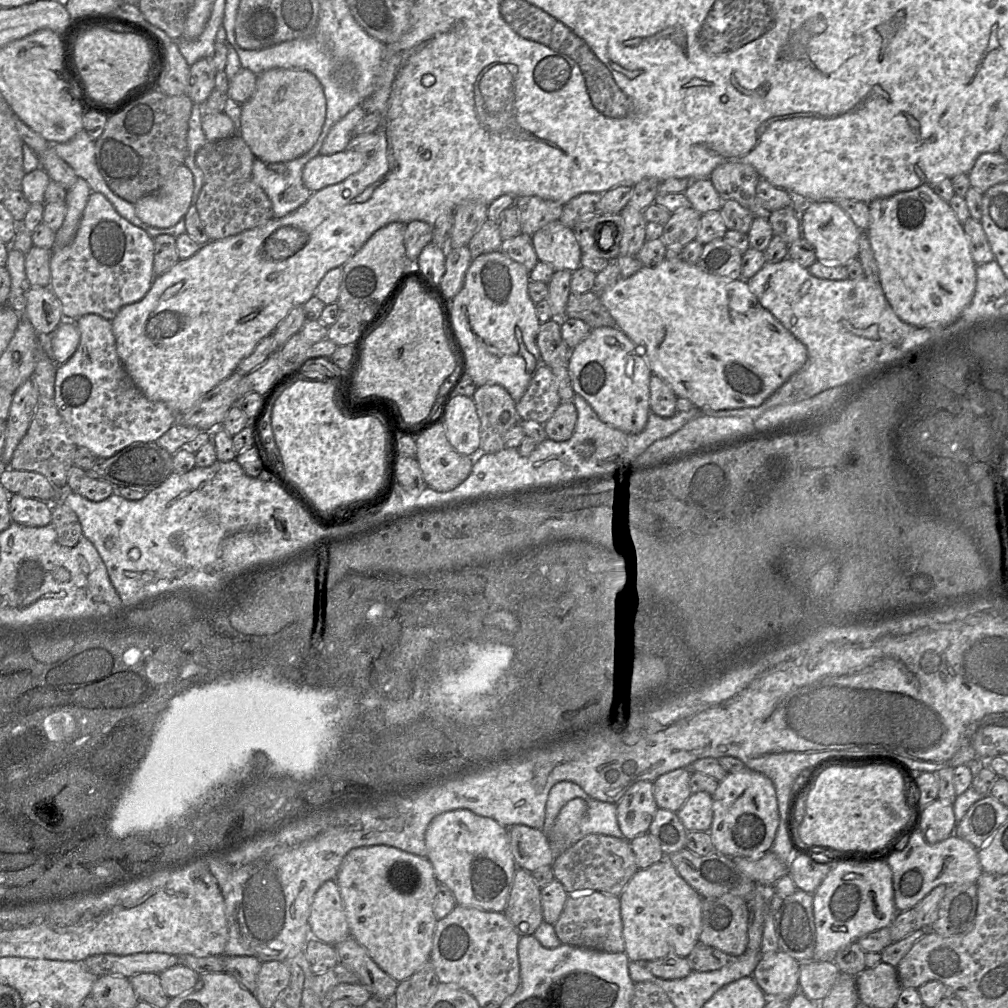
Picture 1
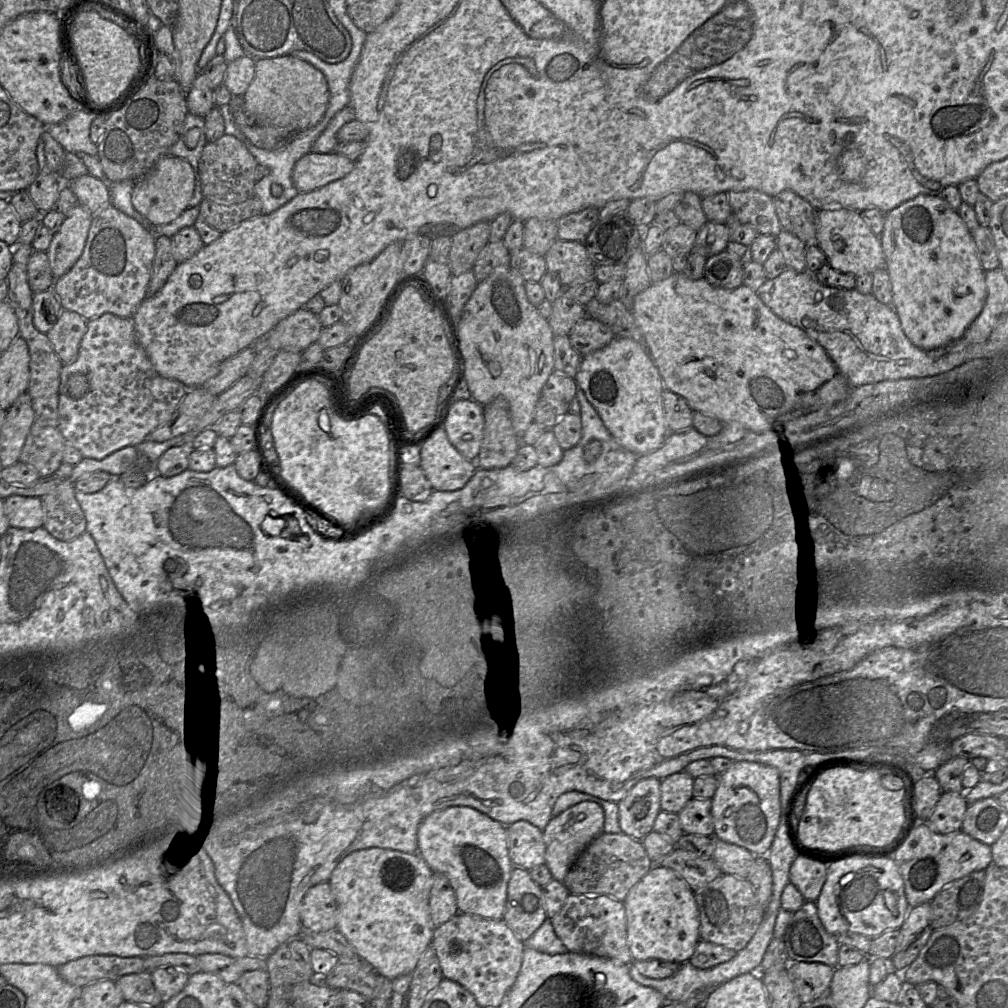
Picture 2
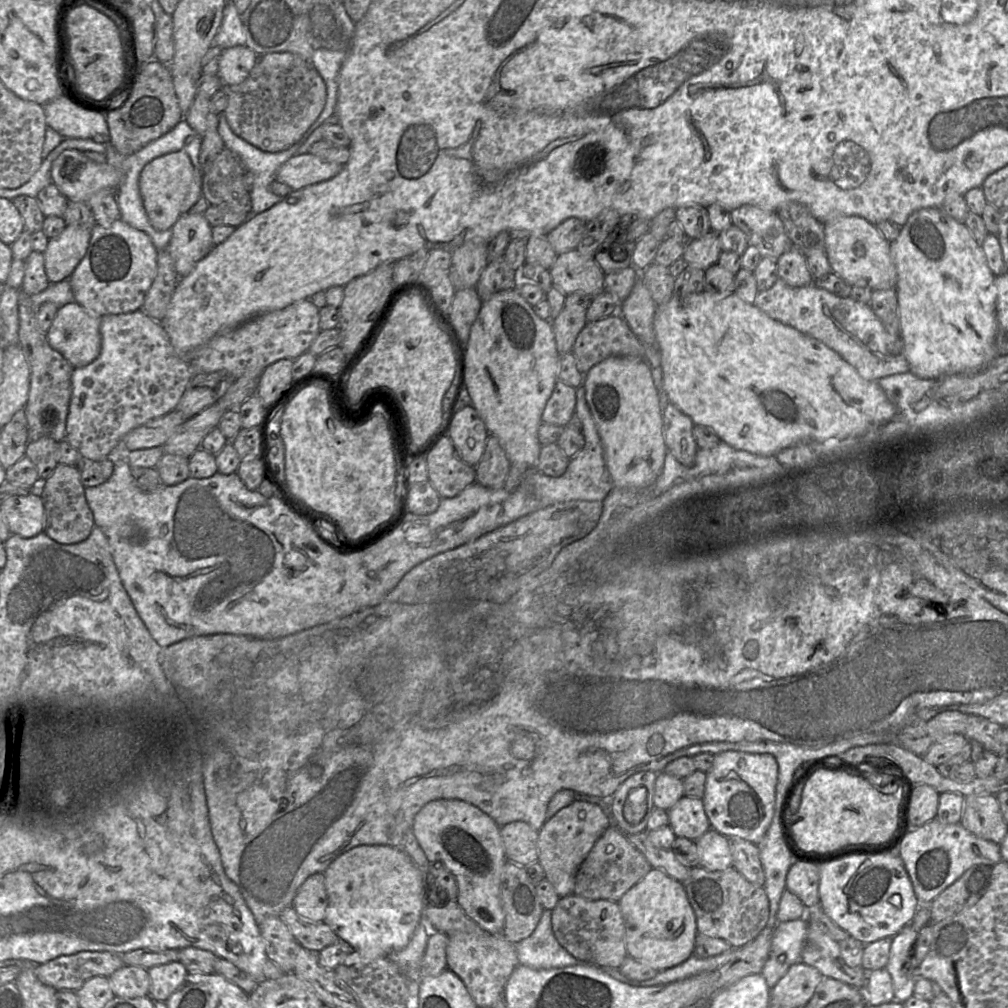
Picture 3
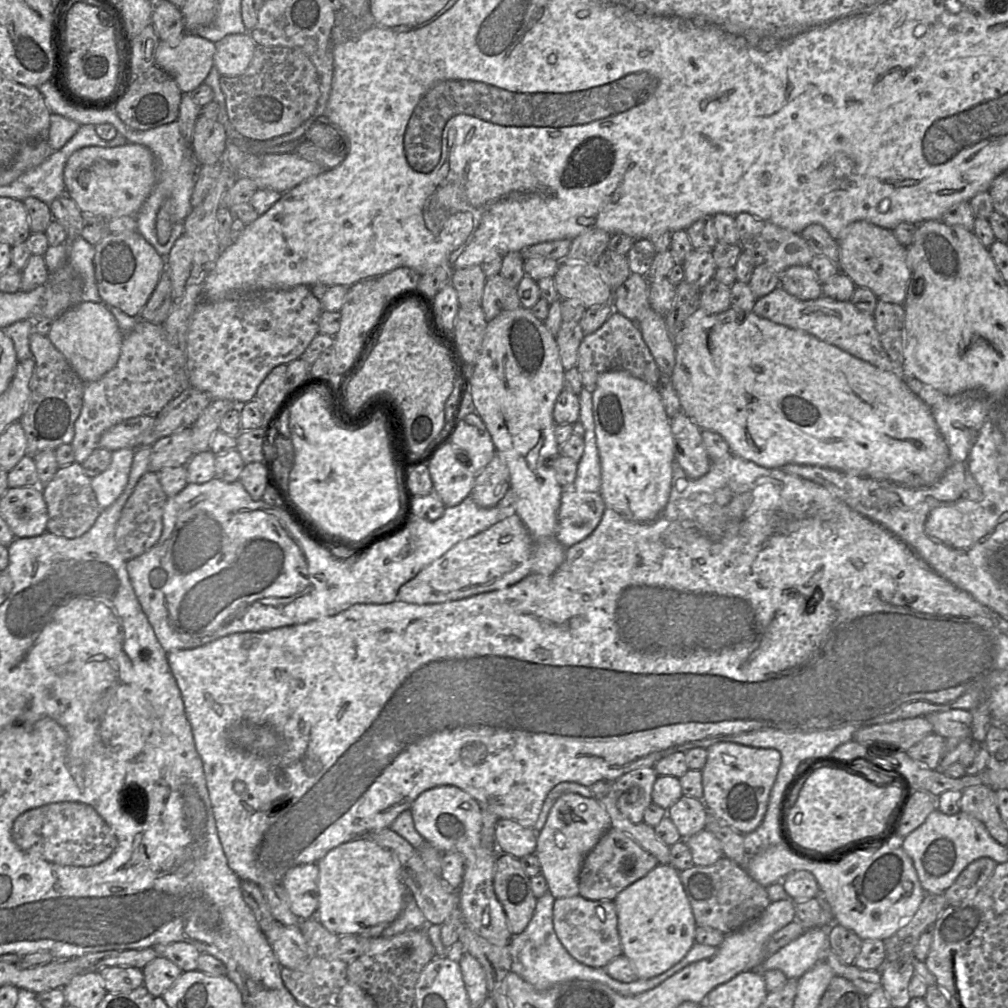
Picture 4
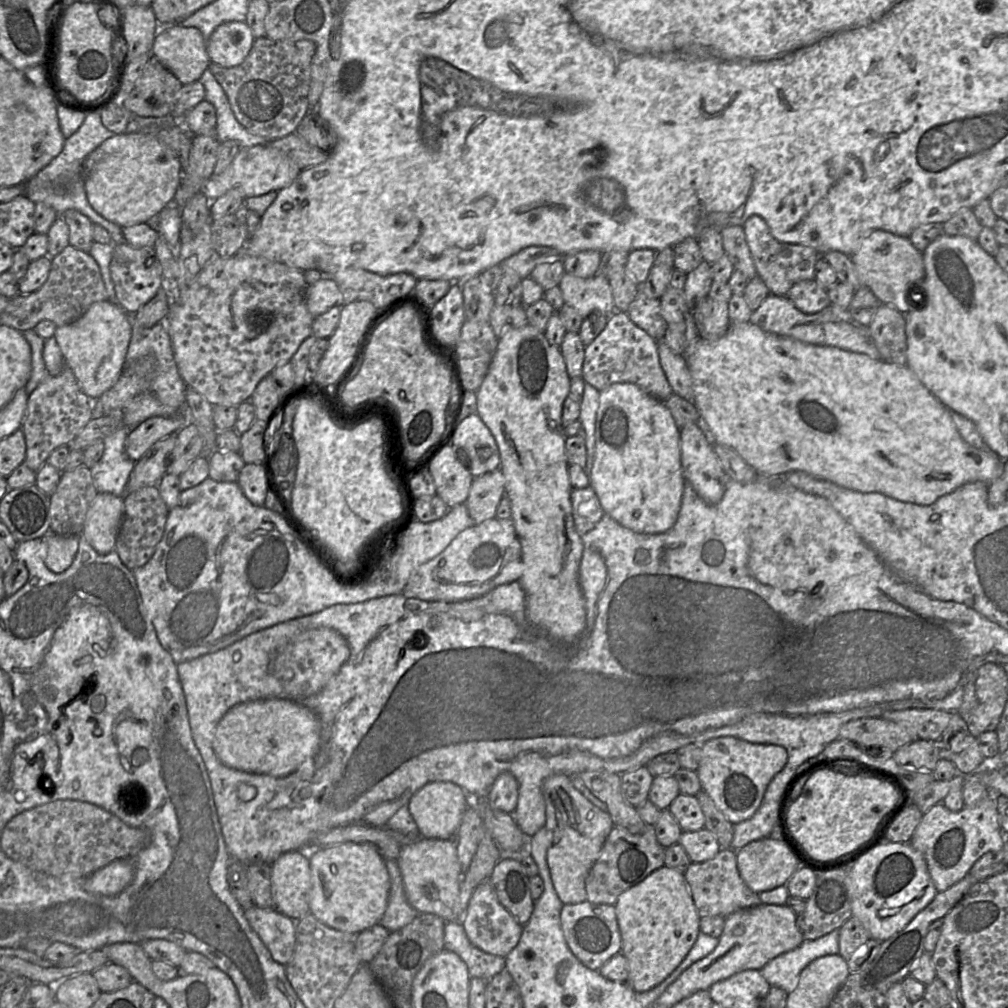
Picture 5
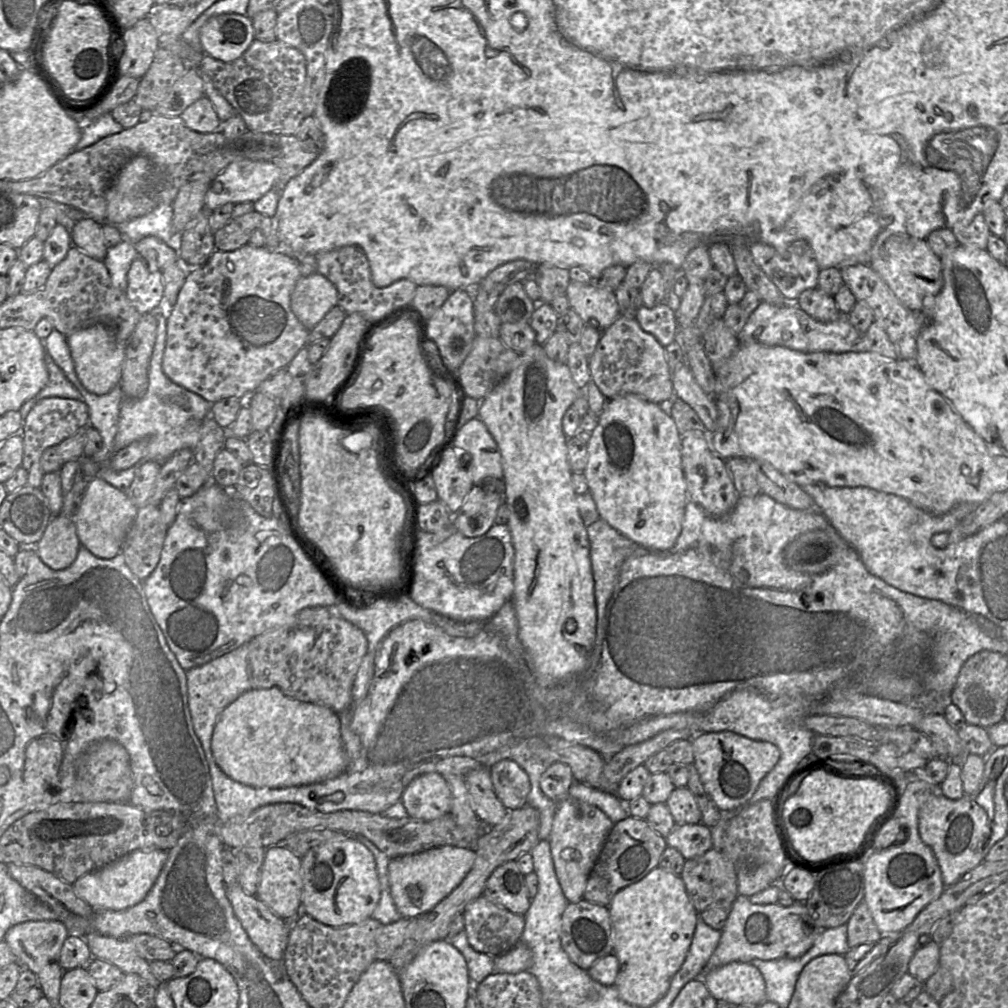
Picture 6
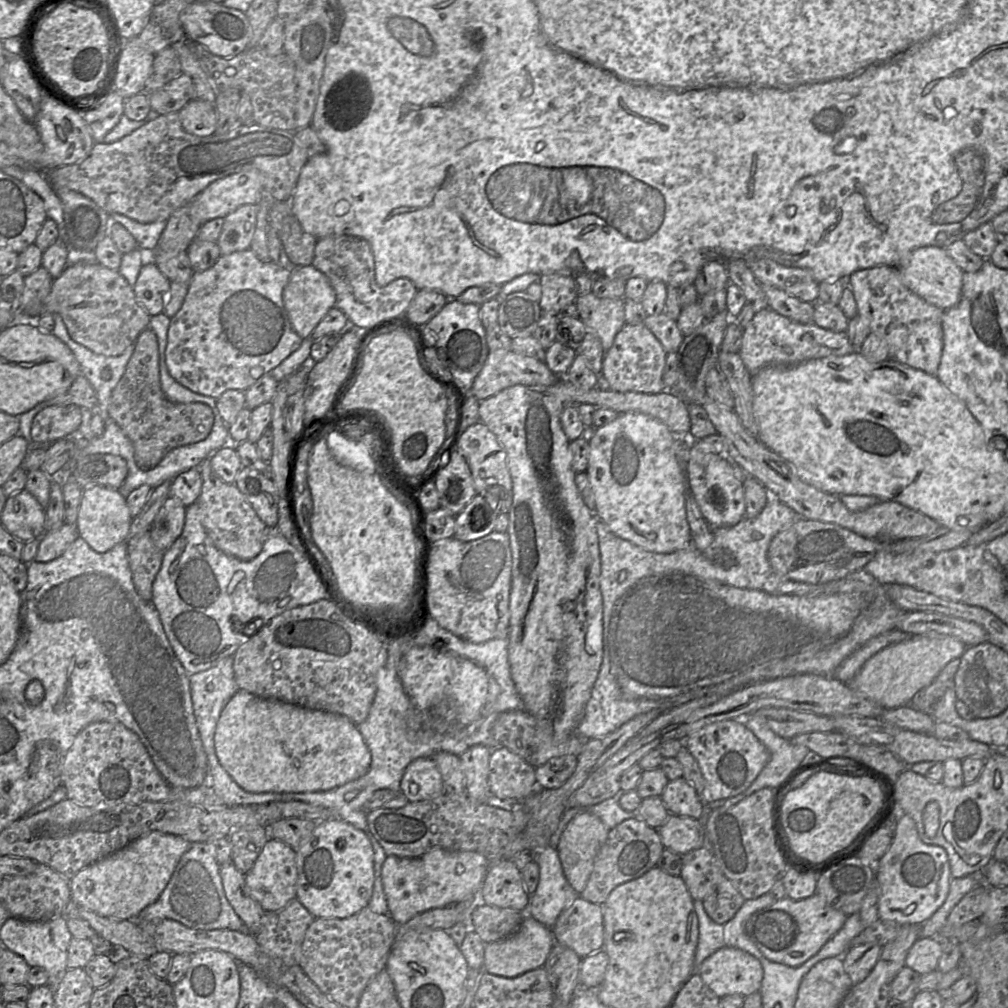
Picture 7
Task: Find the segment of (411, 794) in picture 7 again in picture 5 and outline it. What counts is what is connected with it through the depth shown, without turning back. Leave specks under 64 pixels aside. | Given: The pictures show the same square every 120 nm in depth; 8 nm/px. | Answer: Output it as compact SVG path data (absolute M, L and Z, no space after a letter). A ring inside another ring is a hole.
M434 781L416 791L407 806L421 838L451 840L456 835L463 814L471 803L475 806L475 802L455 783Z

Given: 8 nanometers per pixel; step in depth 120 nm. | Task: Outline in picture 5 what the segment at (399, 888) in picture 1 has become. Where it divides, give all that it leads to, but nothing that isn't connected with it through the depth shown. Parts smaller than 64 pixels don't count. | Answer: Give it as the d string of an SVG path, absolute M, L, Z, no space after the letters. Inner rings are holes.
M343 843L331 847L299 851L309 854L312 881L310 914L334 930L356 935L380 923L387 907L390 878L385 859L375 849L365 844Z

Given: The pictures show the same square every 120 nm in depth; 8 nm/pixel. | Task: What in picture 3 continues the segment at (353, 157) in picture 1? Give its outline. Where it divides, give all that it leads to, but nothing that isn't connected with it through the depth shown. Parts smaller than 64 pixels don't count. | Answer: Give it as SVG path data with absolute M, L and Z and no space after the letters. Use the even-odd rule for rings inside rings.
M311 153L295 154L280 166L276 180L287 184L294 191L331 179L343 167L344 165L324 161Z

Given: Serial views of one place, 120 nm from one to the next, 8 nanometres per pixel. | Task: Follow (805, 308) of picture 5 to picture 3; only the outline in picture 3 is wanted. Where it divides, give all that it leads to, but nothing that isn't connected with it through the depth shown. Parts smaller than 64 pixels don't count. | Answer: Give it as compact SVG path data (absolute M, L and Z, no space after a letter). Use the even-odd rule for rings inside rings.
M795 246L783 253L777 260L778 278L792 287L803 287L812 284L806 256Z

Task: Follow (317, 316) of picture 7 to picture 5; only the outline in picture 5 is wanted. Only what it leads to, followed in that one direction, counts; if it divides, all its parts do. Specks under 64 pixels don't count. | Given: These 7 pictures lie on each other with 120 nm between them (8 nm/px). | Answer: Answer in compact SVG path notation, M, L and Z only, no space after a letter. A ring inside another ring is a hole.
M323 276L312 285L307 285L306 306L313 318L339 303L340 290L331 276Z

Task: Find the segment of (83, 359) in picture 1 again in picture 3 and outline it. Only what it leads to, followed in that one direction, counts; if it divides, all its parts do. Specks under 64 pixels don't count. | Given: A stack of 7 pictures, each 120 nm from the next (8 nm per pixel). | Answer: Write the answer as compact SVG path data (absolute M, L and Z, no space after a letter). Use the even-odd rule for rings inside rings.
M142 309L101 317L99 332L99 356L87 366L75 368L71 378L65 440L78 451L82 461L113 457L128 432L174 410L194 374L184 356L176 353L160 322L150 318Z

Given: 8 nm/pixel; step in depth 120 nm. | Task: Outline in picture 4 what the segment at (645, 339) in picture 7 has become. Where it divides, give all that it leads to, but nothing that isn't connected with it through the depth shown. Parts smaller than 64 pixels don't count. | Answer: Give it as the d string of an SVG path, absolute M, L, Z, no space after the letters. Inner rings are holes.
M613 311L605 323L595 332L587 334L578 349L577 369L583 387L591 392L600 374L608 371L625 371L656 387L661 375L638 325L617 311Z

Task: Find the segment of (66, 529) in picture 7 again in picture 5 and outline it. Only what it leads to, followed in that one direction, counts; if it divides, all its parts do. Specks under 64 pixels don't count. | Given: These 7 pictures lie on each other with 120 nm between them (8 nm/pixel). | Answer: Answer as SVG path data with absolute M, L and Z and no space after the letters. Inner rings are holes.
M49 532L43 538L46 544L46 566L54 573L61 573L67 570L78 551L79 536L62 536Z

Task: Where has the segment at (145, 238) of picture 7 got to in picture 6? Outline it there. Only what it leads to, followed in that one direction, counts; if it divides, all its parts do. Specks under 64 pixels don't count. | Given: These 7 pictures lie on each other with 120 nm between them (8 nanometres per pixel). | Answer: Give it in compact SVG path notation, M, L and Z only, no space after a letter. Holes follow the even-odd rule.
M158 204L150 213L113 224L129 241L134 244L147 236L155 236L171 246L180 257L180 234L176 234L172 226L172 204Z

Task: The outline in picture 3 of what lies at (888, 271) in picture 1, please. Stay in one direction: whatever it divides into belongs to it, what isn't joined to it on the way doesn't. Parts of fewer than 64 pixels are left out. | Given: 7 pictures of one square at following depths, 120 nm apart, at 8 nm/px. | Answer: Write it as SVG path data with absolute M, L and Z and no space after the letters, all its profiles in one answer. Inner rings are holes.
M941 207L913 212L901 227L897 239L890 243L890 253L897 271L895 286L900 320L903 354L910 371L923 379L944 375L976 372L995 358L997 288L981 245L964 223L949 216Z

